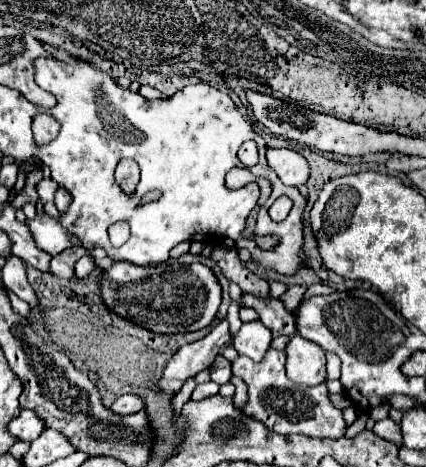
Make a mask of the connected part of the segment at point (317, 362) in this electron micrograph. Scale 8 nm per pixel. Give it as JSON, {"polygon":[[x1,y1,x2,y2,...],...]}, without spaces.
{"polygon":[[293,336,285,348,287,376,301,386,319,386,327,380,327,360,321,346,301,336]]}

